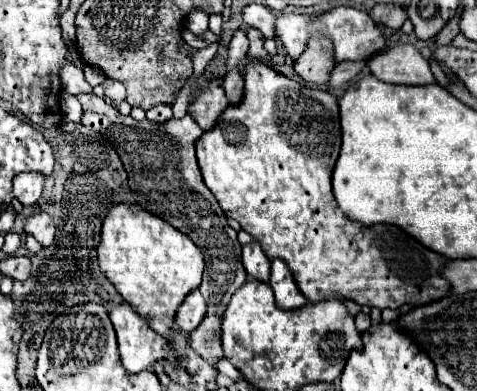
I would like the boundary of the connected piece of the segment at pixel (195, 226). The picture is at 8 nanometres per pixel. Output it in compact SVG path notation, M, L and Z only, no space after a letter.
M79 93L77 101L83 105L85 111L81 123L105 135L107 141L117 151L117 155L121 157L137 205L161 217L181 233L189 235L191 241L201 247L207 267L199 291L205 297L209 309L201 327L197 327L191 333L191 347L215 367L215 361L223 357L221 349L223 311L231 295L247 281L247 273L241 263L241 243L237 241L237 231L233 231L227 225L227 215L219 207L215 195L203 183L201 171L197 167L195 143L199 135L203 135L205 131L195 123L195 119L189 113L183 119L173 117L157 125L147 119L135 121L131 115L121 115L115 107L107 105L93 93Z

